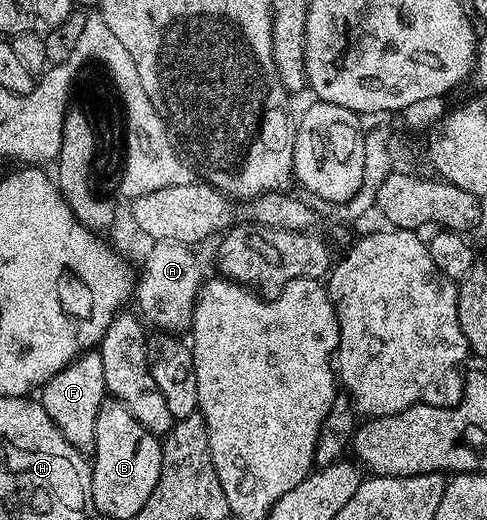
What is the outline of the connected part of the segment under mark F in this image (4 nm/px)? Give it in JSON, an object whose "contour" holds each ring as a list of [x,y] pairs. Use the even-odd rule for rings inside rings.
{"contour":[[[98,349],[86,352],[79,359],[73,359],[64,369],[60,369],[60,373],[56,373],[56,377],[49,379],[40,388],[40,402],[48,417],[52,417],[52,421],[60,429],[60,433],[64,433],[66,440],[83,453],[94,450],[96,413],[107,395],[104,361],[102,352]]]}

